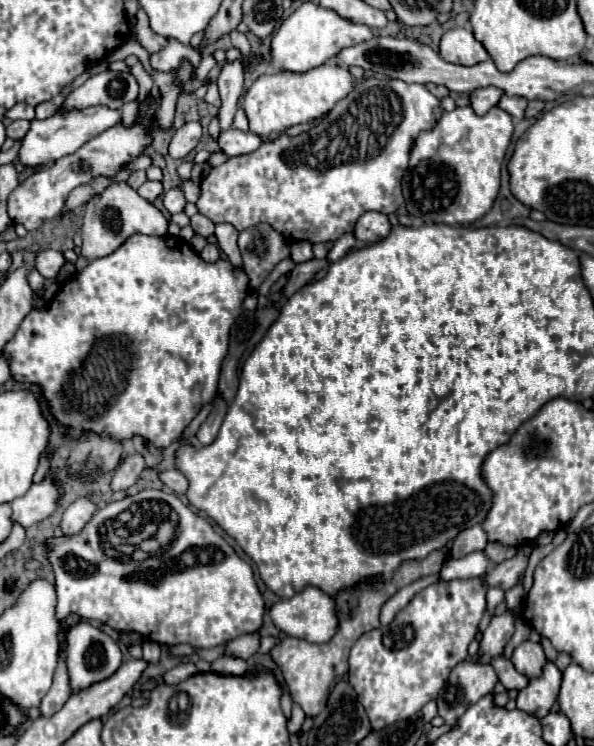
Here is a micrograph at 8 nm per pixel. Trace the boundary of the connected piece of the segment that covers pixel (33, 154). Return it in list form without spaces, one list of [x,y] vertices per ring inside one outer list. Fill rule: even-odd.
[[[92,106],[86,110],[72,110],[68,114],[54,114],[46,120],[32,120],[30,130],[20,142],[18,150],[18,162],[22,166],[44,166],[48,162],[54,162],[62,156],[72,154],[78,150],[82,144],[86,144],[90,138],[98,136],[106,128],[114,126],[120,122],[120,116],[116,110],[110,110],[106,106]]]

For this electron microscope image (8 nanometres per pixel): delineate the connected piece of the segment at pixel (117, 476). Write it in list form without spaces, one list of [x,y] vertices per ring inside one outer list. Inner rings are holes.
[[[136,452],[128,454],[114,472],[114,478],[112,478],[112,484],[110,484],[112,490],[116,490],[116,492],[128,490],[138,480],[142,470],[144,470],[144,458]]]

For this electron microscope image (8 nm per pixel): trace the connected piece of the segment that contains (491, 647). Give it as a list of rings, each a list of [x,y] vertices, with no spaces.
[[[518,610],[514,616],[510,612],[504,612],[502,616],[492,618],[490,626],[482,632],[480,658],[478,658],[480,664],[488,664],[492,658],[504,656],[504,648],[514,634],[514,620],[516,618],[518,618]]]

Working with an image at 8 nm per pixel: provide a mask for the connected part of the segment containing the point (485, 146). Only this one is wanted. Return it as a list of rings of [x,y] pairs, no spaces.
[[[470,106],[456,108],[452,112],[444,112],[432,130],[422,132],[416,138],[416,144],[410,154],[410,166],[402,178],[402,192],[406,200],[406,208],[412,216],[422,218],[424,222],[438,224],[468,224],[482,218],[500,188],[500,164],[506,156],[510,138],[512,138],[512,116],[494,106],[484,116],[476,116]]]

